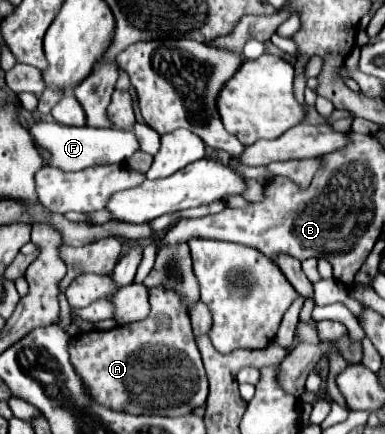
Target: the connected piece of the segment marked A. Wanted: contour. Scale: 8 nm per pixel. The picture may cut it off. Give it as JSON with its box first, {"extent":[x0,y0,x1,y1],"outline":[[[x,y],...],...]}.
{"extent":[69,287,207,417],"outline":[[[165,287],[149,289],[149,305],[151,311],[143,321],[117,325],[109,331],[91,329],[71,337],[69,343],[71,365],[75,367],[75,373],[103,397],[99,399],[103,407],[111,407],[115,411],[127,411],[131,415],[165,415],[165,417],[187,415],[193,409],[201,407],[207,399],[207,377],[201,353],[191,333],[187,305],[177,291],[167,291]]]}

